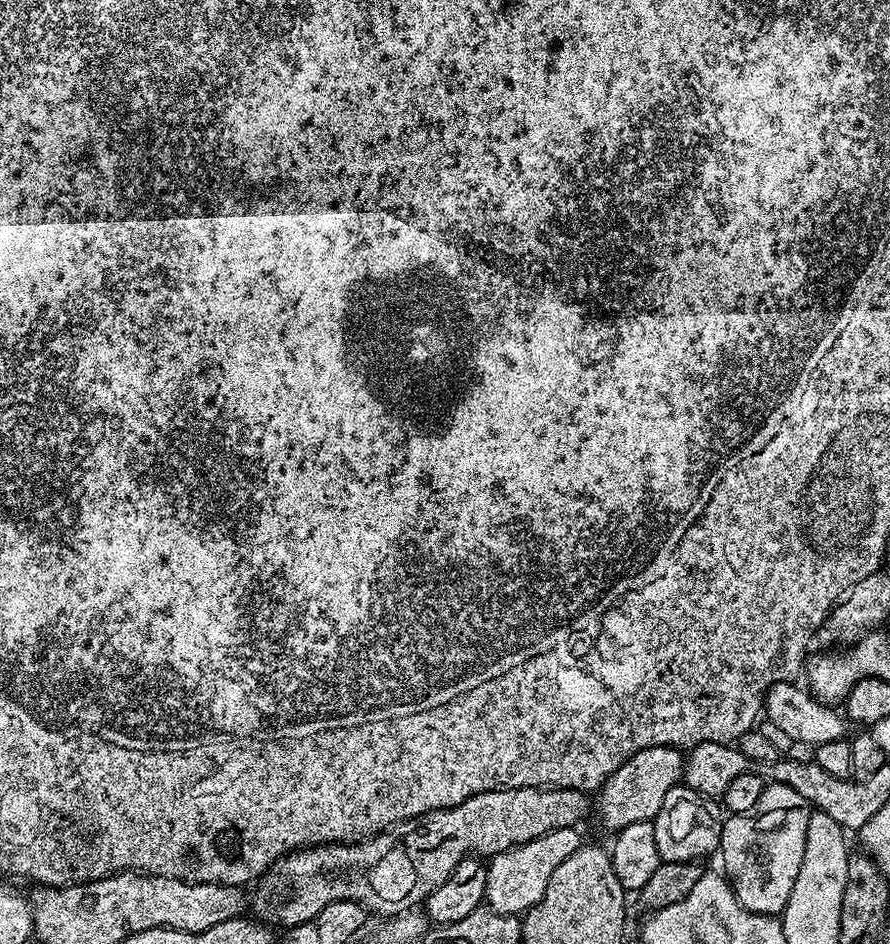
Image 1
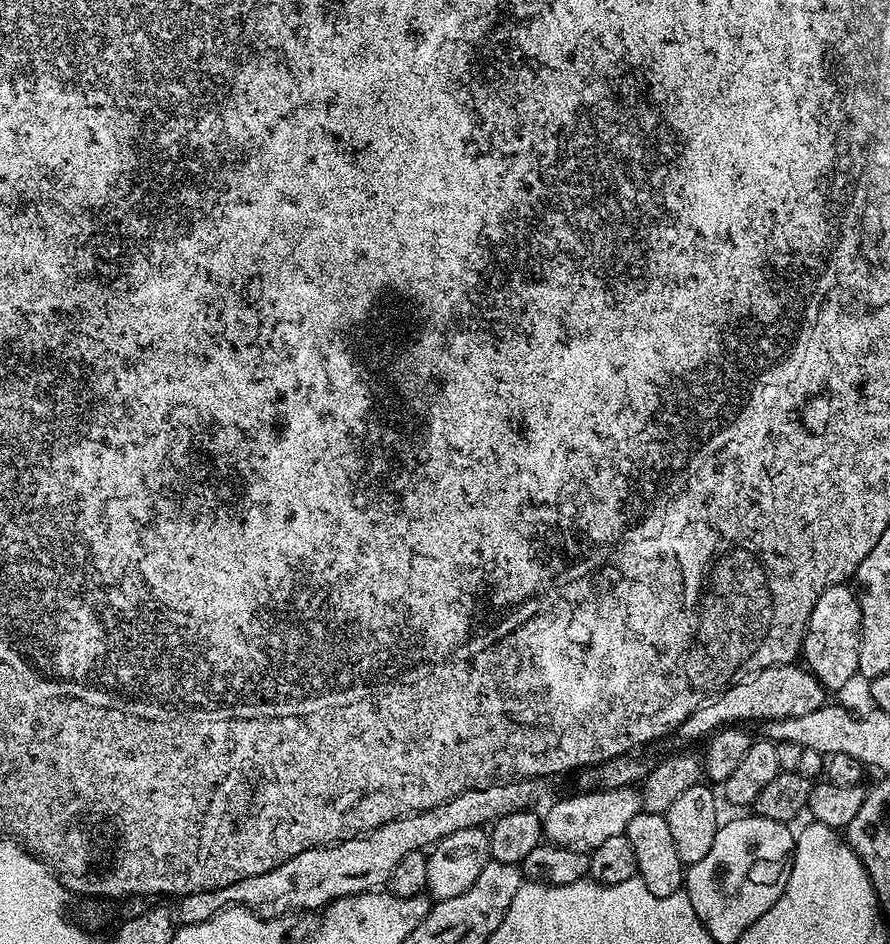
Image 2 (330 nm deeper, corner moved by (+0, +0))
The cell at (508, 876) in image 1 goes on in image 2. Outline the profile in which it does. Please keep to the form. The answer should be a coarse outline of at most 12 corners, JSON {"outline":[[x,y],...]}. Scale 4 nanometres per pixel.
{"outline":[[635,787],[580,790],[543,813],[544,836],[591,850],[642,811]]}

